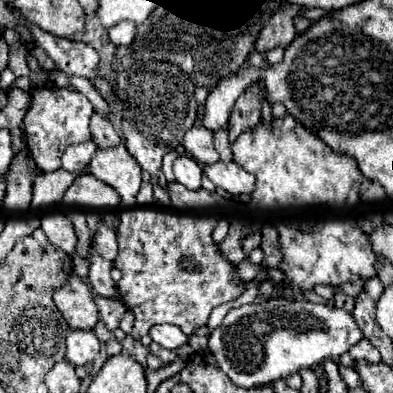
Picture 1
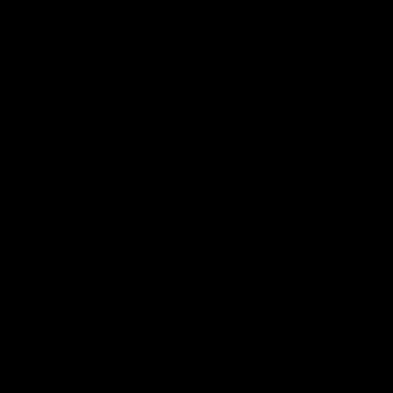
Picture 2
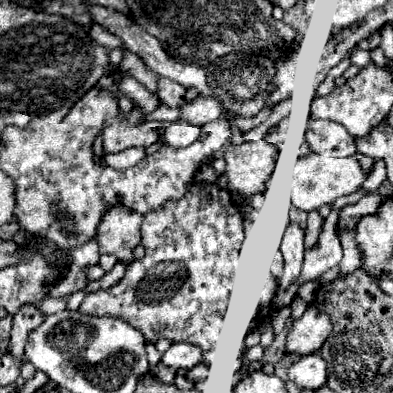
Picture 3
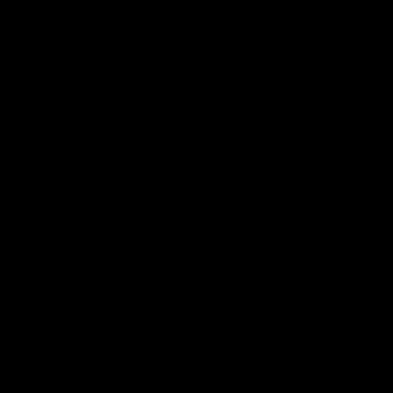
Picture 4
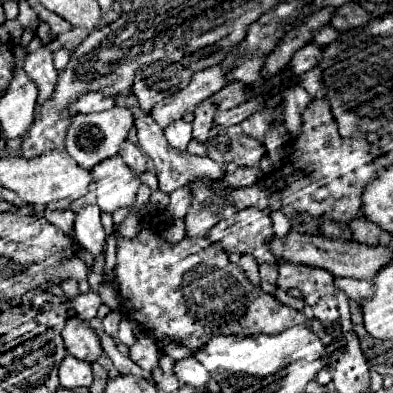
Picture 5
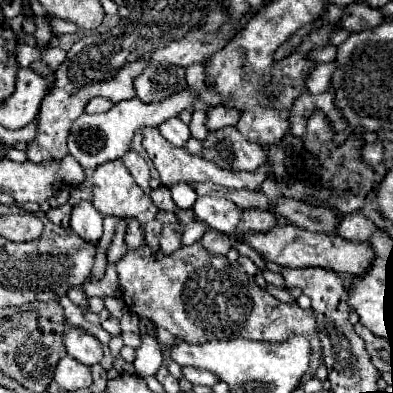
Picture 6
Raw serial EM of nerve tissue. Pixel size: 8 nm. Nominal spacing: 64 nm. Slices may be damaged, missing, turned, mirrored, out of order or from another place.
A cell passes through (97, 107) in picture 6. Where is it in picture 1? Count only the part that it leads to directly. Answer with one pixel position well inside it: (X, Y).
(57, 118)

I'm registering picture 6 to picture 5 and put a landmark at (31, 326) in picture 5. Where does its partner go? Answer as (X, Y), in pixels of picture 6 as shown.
(31, 326)

